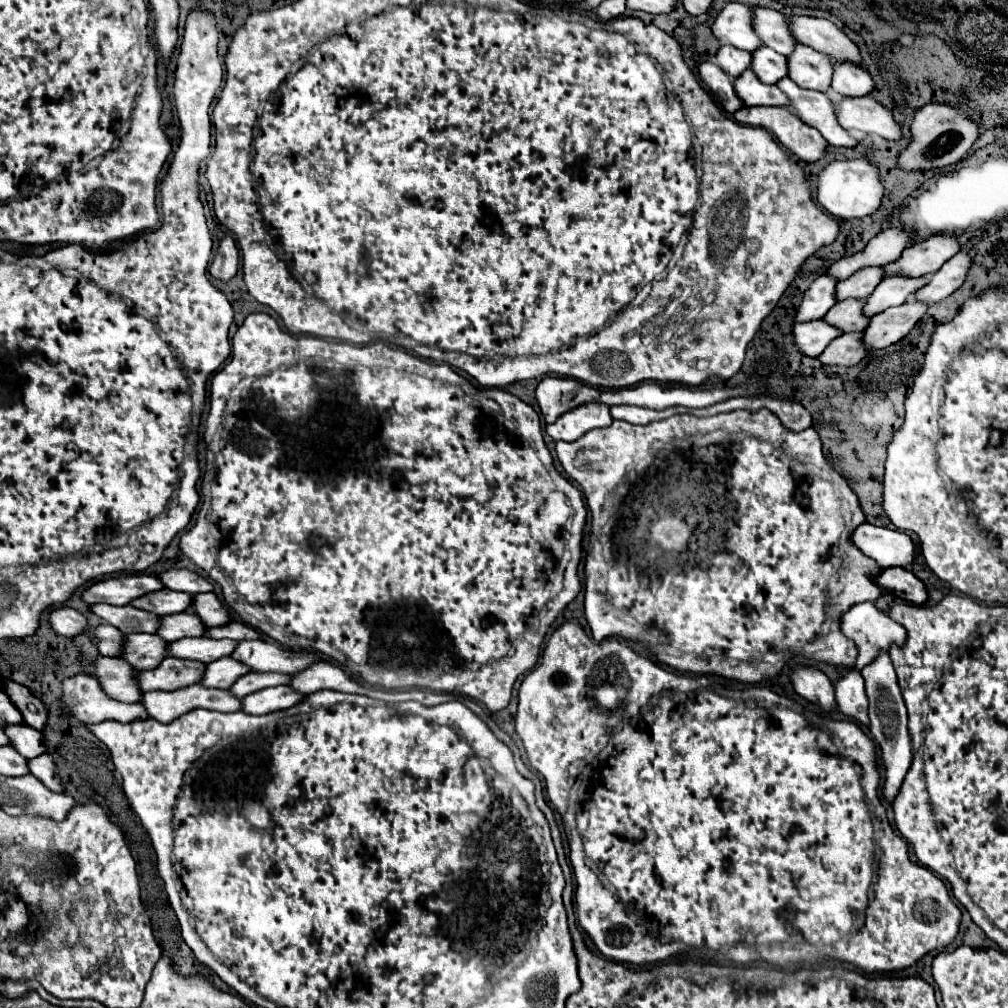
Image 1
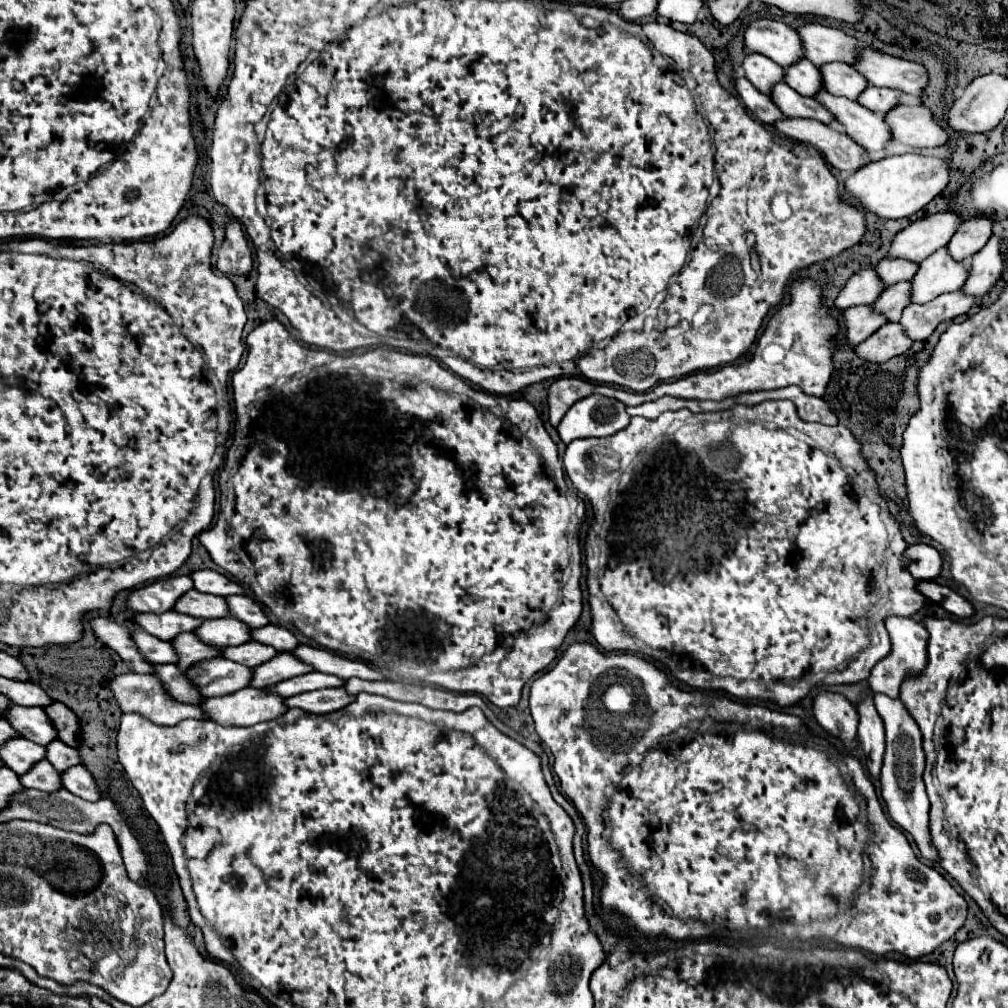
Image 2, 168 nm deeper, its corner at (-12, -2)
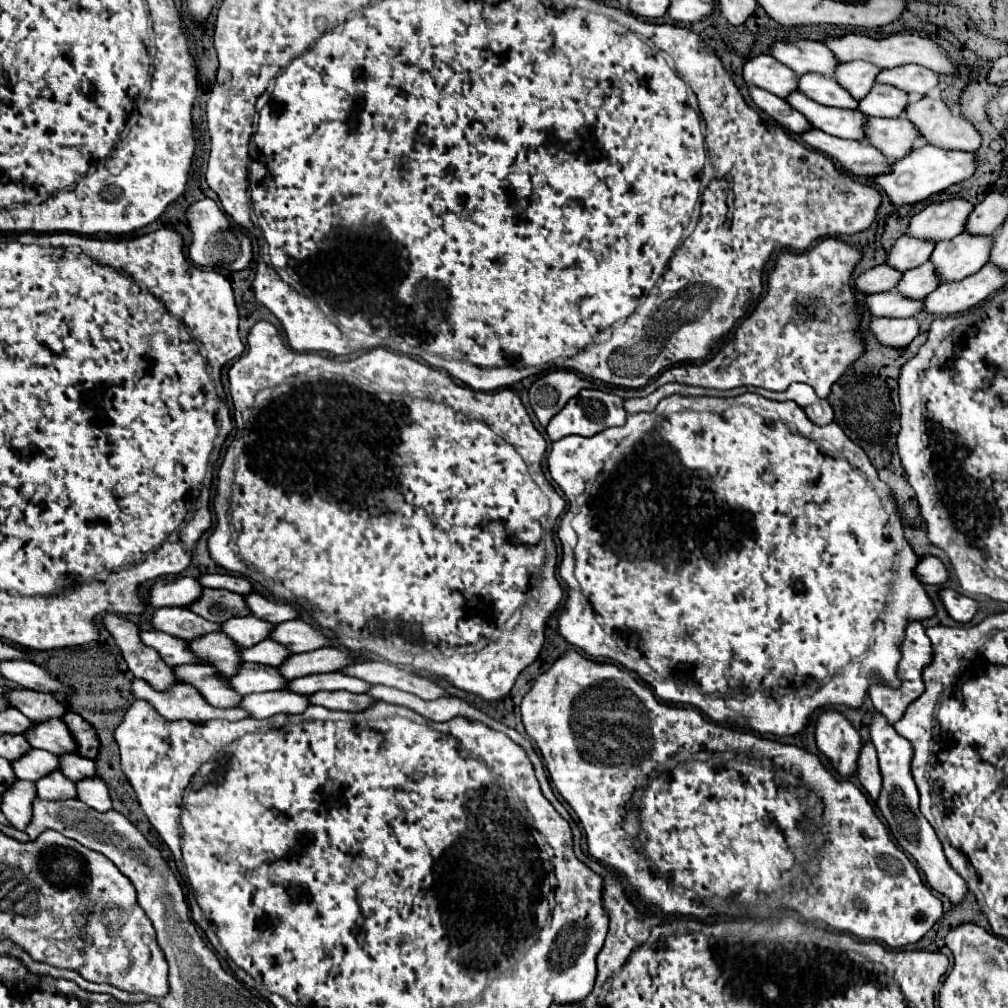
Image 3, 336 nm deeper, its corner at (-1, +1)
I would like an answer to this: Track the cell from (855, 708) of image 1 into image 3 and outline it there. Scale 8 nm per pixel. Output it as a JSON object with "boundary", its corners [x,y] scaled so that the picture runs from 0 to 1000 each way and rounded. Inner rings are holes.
{"boundary":[[[857,737],[853,745],[853,757],[851,757],[851,773],[859,787],[865,791],[865,795],[871,795],[871,789],[875,785],[875,769],[871,763],[871,751],[865,737]]]}

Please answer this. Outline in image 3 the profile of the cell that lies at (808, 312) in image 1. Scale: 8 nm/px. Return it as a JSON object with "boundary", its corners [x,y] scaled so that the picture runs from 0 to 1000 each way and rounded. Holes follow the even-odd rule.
{"boundary":[[[871,263],[859,271],[855,271],[851,277],[849,277],[849,287],[853,291],[877,291],[877,289],[885,289],[893,277],[895,277],[895,269],[883,265],[883,263]]]}

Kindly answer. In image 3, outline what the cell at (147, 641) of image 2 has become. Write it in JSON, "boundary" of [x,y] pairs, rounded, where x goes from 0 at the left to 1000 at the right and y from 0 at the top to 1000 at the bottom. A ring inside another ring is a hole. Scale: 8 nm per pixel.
{"boundary":[[[141,626],[139,632],[147,642],[153,642],[161,650],[161,654],[171,662],[185,660],[185,658],[204,658],[188,646],[187,636],[177,634],[173,630],[161,626]]]}

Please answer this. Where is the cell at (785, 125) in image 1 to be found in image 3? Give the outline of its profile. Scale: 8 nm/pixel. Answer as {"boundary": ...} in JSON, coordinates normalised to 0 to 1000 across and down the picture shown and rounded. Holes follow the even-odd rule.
{"boundary":[[[806,128],[800,134],[794,134],[798,142],[819,152],[827,160],[831,160],[837,170],[853,176],[871,176],[885,170],[885,160],[879,158],[869,146],[857,140],[839,140],[825,134],[819,134],[813,128]]]}

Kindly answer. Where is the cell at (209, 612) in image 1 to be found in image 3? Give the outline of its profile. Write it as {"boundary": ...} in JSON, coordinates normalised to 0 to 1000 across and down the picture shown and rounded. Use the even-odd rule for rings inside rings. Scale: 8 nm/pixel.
{"boundary":[[[250,588],[248,592],[244,592],[244,598],[250,610],[256,610],[258,614],[264,614],[268,618],[282,618],[282,616],[290,616],[298,612],[298,608],[290,600],[266,594],[258,588]]]}

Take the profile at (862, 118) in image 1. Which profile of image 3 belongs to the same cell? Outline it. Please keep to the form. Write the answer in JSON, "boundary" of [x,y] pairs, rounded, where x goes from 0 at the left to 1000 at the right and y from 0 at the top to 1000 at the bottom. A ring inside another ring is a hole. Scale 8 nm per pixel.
{"boundary":[[[915,96],[913,100],[905,100],[897,116],[903,116],[903,122],[915,130],[917,140],[929,146],[968,150],[974,142],[966,124],[958,116],[946,112],[935,98]]]}

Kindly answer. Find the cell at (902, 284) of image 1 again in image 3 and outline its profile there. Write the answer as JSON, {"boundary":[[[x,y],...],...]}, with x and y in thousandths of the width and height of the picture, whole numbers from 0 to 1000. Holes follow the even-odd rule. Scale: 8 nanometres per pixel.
{"boundary":[[[954,231],[942,239],[931,239],[923,259],[933,273],[933,281],[954,279],[956,275],[970,271],[980,261],[982,247],[982,233]]]}

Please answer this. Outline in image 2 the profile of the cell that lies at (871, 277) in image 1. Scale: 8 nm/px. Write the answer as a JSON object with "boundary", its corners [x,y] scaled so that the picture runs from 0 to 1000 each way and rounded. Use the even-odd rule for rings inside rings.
{"boundary":[[[874,258],[870,264],[868,264],[868,270],[874,278],[874,282],[880,286],[880,284],[886,284],[890,280],[896,280],[896,278],[902,278],[906,276],[910,268],[910,262],[906,260],[898,260],[898,258]]]}

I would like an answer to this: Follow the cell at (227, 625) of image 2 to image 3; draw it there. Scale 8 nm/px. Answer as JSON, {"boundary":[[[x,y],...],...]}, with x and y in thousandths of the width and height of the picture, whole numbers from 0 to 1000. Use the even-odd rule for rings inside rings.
{"boundary":[[[244,610],[244,612],[232,612],[220,620],[220,628],[236,636],[240,642],[250,642],[262,634],[268,632],[268,626],[274,620],[262,614],[256,614],[254,610]]]}

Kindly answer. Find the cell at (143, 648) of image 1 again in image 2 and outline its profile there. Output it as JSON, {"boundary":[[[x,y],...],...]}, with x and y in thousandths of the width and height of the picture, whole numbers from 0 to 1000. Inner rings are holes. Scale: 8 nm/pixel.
{"boundary":[[[188,627],[188,629],[178,629],[176,633],[172,633],[172,635],[170,635],[170,641],[172,641],[172,645],[174,645],[176,653],[178,653],[176,663],[182,665],[182,667],[184,667],[189,659],[193,659],[193,657],[197,657],[197,655],[217,651],[217,649],[215,649],[217,643],[201,639],[201,637],[199,637],[195,631],[191,631],[189,627]]]}

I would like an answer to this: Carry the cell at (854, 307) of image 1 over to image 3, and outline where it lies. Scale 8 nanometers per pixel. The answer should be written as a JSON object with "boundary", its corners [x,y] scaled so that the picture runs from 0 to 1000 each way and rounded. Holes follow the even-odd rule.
{"boundary":[[[921,259],[917,263],[911,263],[903,269],[897,271],[895,281],[891,281],[891,289],[895,289],[895,293],[903,293],[903,297],[915,297],[919,293],[923,293],[929,285],[933,283],[929,265]]]}

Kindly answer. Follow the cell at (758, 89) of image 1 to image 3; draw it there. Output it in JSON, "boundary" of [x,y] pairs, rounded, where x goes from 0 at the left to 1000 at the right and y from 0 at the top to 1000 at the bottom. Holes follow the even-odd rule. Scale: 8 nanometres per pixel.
{"boundary":[[[784,94],[780,98],[790,110],[800,114],[804,122],[810,128],[815,128],[821,134],[833,136],[833,138],[859,138],[859,114],[855,110],[841,110],[841,108],[825,108],[825,106],[815,106],[802,98],[800,94]]]}

